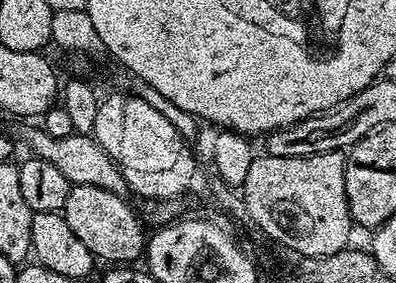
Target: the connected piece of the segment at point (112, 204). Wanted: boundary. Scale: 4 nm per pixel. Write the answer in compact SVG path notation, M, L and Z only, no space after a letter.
M73 185L70 196L66 196L66 204L62 211L66 224L74 231L74 236L90 248L93 259L100 258L104 264L132 264L135 258L145 253L146 230L140 223L138 215L132 211L127 197L110 192L97 186Z

